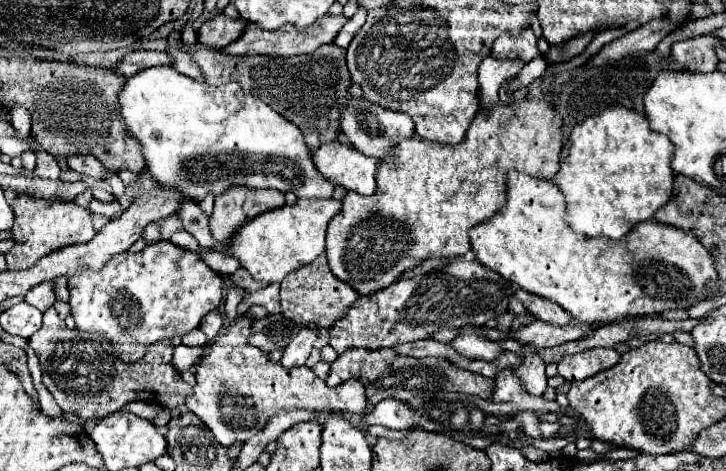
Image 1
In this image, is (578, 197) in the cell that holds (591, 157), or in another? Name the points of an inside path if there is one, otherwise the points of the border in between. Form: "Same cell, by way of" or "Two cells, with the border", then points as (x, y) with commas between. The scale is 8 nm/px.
Same cell, by way of (581, 177)

